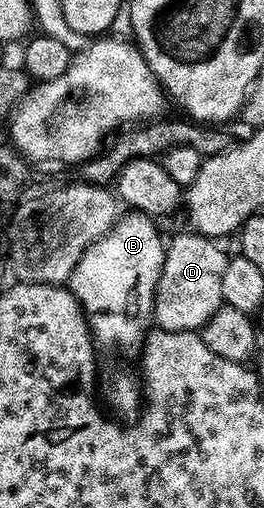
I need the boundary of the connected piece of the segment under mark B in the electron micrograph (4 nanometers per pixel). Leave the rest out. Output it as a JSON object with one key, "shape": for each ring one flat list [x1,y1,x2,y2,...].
{"shape":[[131,210,123,214,114,223,113,229,106,235,101,235,91,247,80,257,76,269,70,274,69,289,77,297,86,314,86,323,90,327,90,334,99,348,115,347,122,351,125,347,141,348,152,327,154,314,154,294,160,281,160,273,164,269,166,243,158,232,153,218,143,215,141,211]]}

